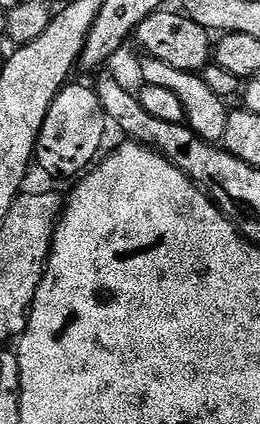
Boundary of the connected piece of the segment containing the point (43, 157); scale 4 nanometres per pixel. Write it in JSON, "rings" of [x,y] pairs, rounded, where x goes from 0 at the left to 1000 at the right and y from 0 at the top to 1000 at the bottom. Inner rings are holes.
{"rings":[[[254,198],[250,208],[212,224],[142,321],[135,389],[204,417],[292,420],[323,410],[392,358],[385,351],[396,269],[369,217],[346,203],[338,210],[327,200],[281,198]]]}

